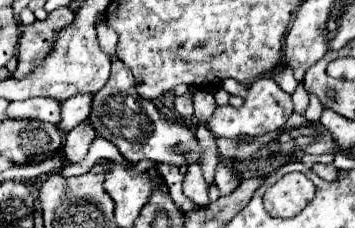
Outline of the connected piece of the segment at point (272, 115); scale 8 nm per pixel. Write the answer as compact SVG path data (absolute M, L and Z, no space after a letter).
M262 76L262 78L258 78L258 80L248 88L246 102L244 102L240 108L218 106L206 126L208 126L208 130L210 130L216 138L236 138L236 136L242 136L242 134L260 136L260 134L274 132L274 130L282 128L290 114L292 114L290 94L286 94L270 76Z

